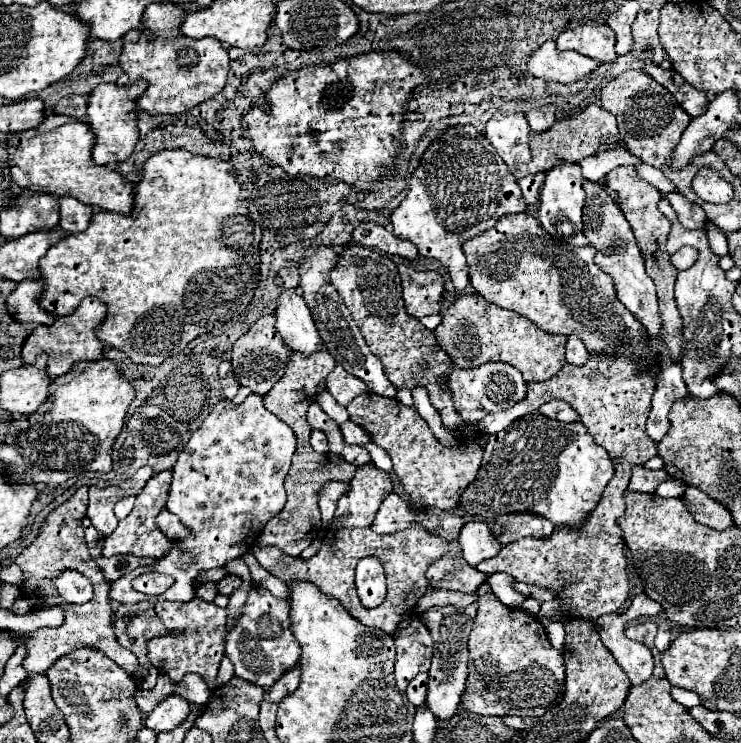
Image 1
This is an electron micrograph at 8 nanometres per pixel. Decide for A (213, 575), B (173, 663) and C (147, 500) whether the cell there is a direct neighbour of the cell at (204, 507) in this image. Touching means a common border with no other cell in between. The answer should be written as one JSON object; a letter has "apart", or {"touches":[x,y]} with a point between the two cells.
{"A":{"touches":[208,570]},"B":{"touches":[175,600]},"C":{"touches":[169,488]}}

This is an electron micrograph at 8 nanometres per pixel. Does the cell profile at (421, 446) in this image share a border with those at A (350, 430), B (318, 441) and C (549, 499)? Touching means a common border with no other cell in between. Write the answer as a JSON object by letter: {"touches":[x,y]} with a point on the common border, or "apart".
{"A":{"touches":[362,427]},"B":"apart","C":{"touches":[474,478]}}

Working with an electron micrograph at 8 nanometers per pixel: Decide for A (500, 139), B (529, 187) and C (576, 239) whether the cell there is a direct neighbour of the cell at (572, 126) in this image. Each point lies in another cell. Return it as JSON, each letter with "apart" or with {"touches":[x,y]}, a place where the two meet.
{"A":{"touches":[529,150]},"B":{"touches":[531,174]},"C":{"touches":[564,161]}}

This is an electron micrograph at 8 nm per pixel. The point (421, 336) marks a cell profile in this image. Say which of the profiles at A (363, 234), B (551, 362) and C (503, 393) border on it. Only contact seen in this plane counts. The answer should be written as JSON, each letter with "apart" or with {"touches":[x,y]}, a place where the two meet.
{"A":{"touches":[360,244]},"B":{"touches":[440,346]},"C":{"touches":[454,404]}}

